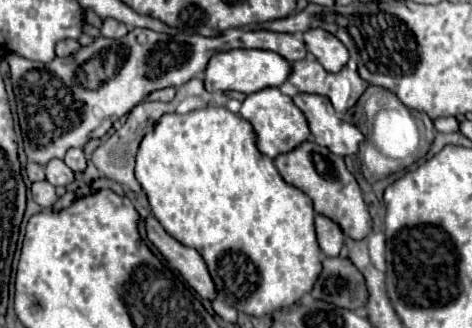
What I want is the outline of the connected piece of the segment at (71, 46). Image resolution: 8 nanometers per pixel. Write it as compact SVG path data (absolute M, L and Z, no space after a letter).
M61 40L57 44L57 56L71 56L79 48L81 48L81 44L77 40Z

